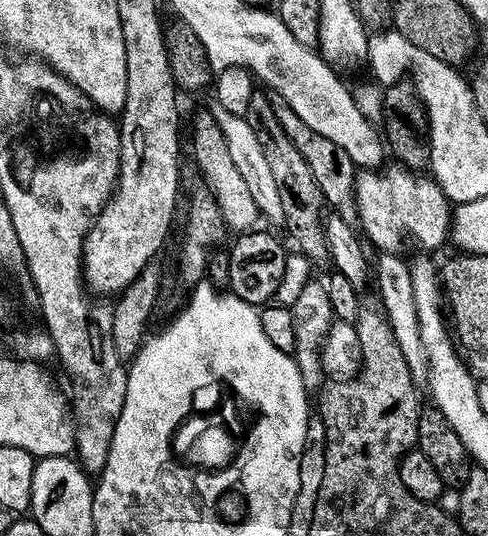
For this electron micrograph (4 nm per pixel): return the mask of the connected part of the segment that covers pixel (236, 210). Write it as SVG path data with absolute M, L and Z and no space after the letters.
M203 109L195 115L195 121L191 125L191 151L195 154L195 161L203 173L204 181L207 182L204 183L206 190L210 191L211 196L215 198L224 224L230 230L232 227L232 232L235 233L252 230L258 224L255 222L260 222L259 210L253 201L253 196L249 193L249 188L245 185L245 180L241 178L241 172L237 170L231 159L229 149L225 146L221 125L217 125L209 109Z

